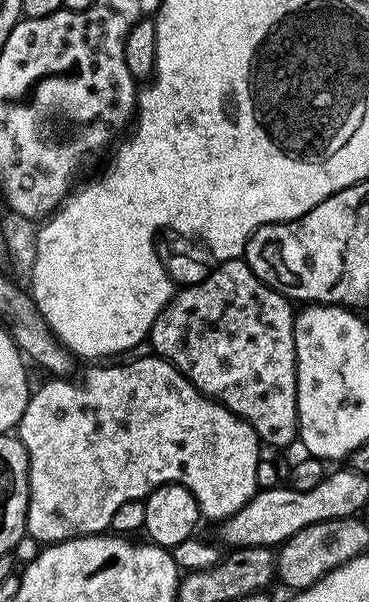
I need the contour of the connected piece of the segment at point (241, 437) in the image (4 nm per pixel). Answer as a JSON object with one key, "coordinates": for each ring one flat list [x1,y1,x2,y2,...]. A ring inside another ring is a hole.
{"coordinates":[[150,357,135,360,132,363,124,361,116,362,116,367,99,367,103,365,91,365,80,379,71,377,51,377,40,387,36,386,31,392,31,399,25,405,25,413,19,419,17,437,25,445,29,469,29,501,27,502,27,535,35,538,39,545,52,543,64,543,67,539,77,539,81,535,98,535,106,532,111,526,113,513,121,509,121,505,142,501,155,491,163,483,182,483,185,489,195,494,195,500,199,506,200,516,204,520,215,519,222,521,228,519,233,513,241,510,252,499,257,485,257,465,261,458,261,440,251,426,245,420,234,415,228,407,222,407,214,399,202,395,187,378,168,363,166,359]]}

